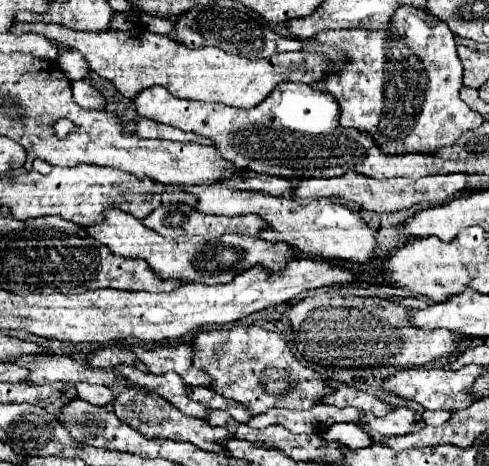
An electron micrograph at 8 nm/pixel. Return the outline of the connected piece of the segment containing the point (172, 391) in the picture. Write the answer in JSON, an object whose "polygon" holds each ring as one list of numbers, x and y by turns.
{"polygon":[[116,366,114,372,128,378,130,382,136,382,140,386,148,386,150,390,156,390,156,394,160,394,162,398,166,398,168,402,178,406,178,410,184,410,184,414,188,414,188,416,206,418,210,412,210,408,206,408,204,404,200,404,188,396,190,386,184,384,184,380,176,372,156,376,156,374,140,372,134,366]]}

